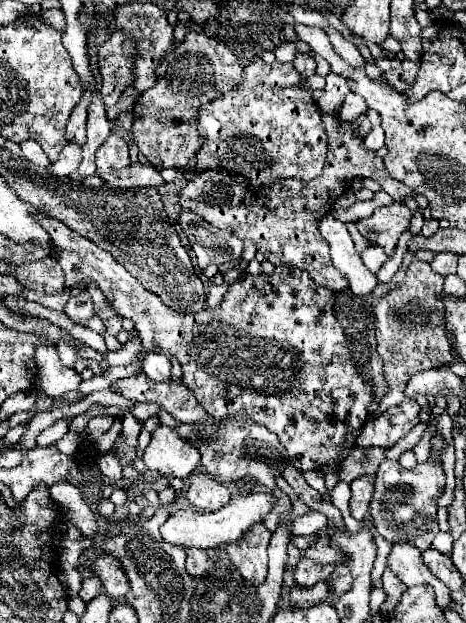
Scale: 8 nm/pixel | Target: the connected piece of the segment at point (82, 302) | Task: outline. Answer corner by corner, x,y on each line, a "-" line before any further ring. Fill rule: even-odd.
81,292
77,296
73,296
67,306
65,306
65,314
73,320
73,322
87,322
95,312
93,312
93,302
89,292

